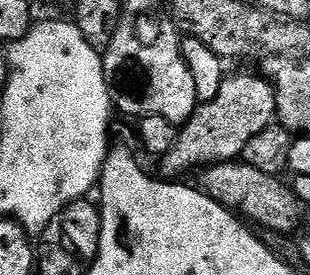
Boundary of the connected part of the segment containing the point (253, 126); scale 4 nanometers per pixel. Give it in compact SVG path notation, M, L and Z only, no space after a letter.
M229 75L222 82L222 90L218 90L214 102L200 104L195 114L179 129L175 146L162 157L163 175L180 178L191 168L203 170L209 164L224 164L243 157L246 142L270 127L276 119L276 91L263 75Z

